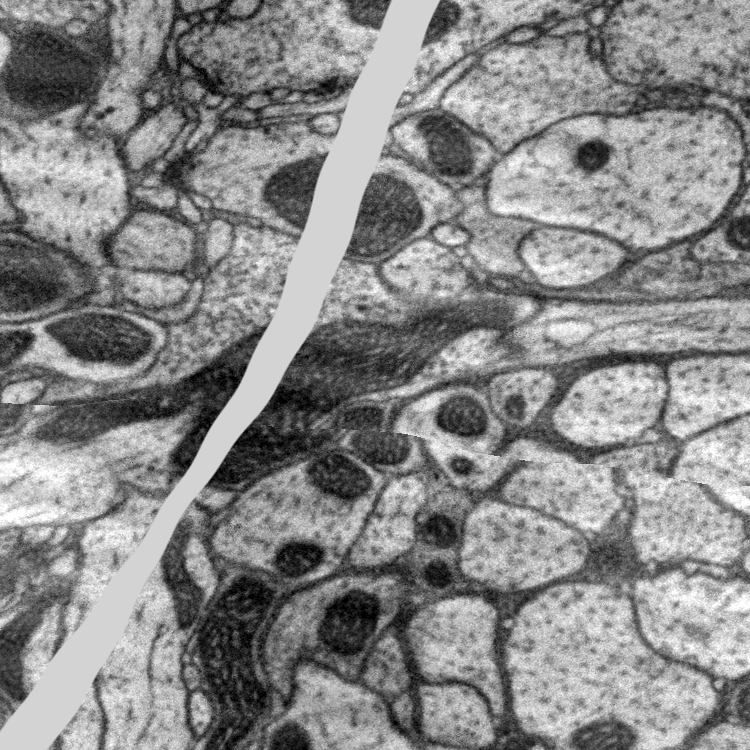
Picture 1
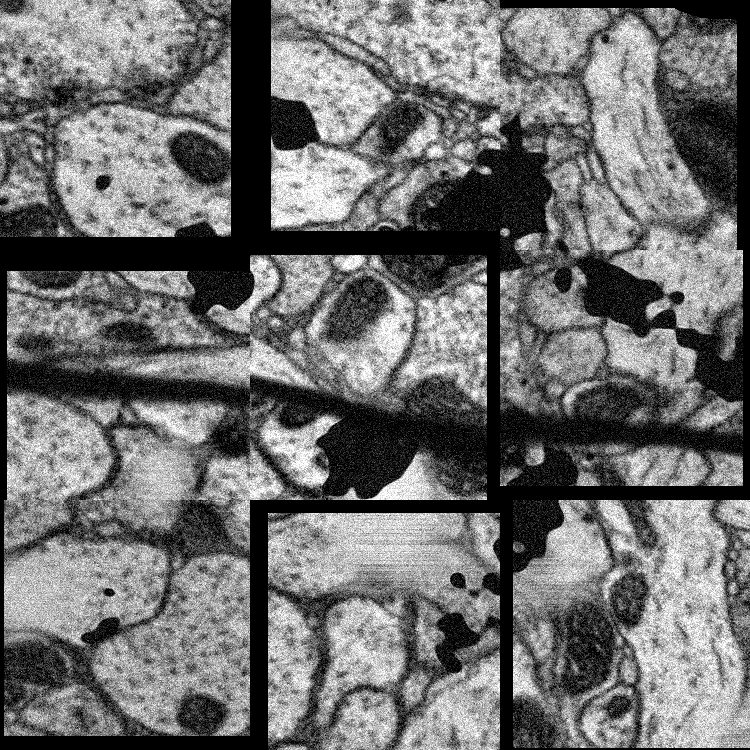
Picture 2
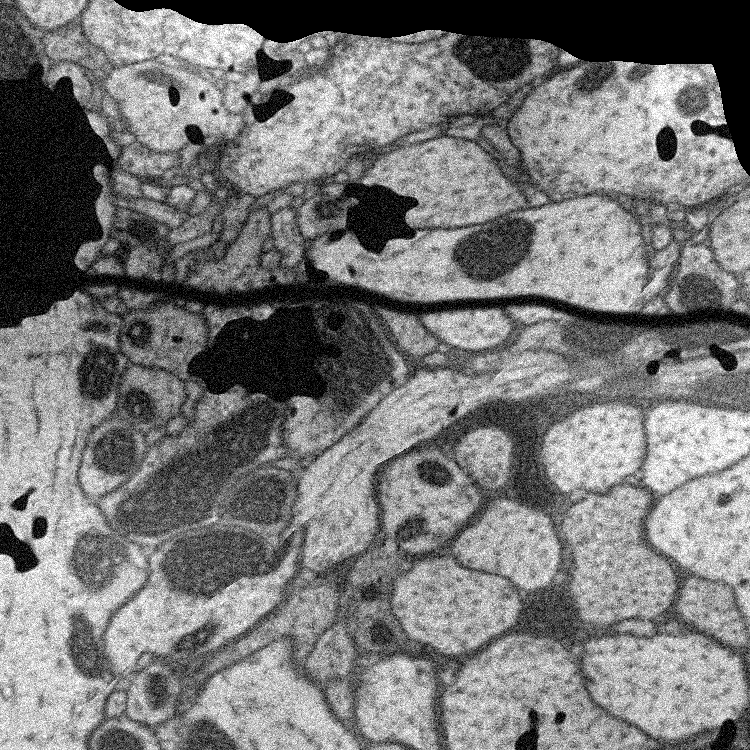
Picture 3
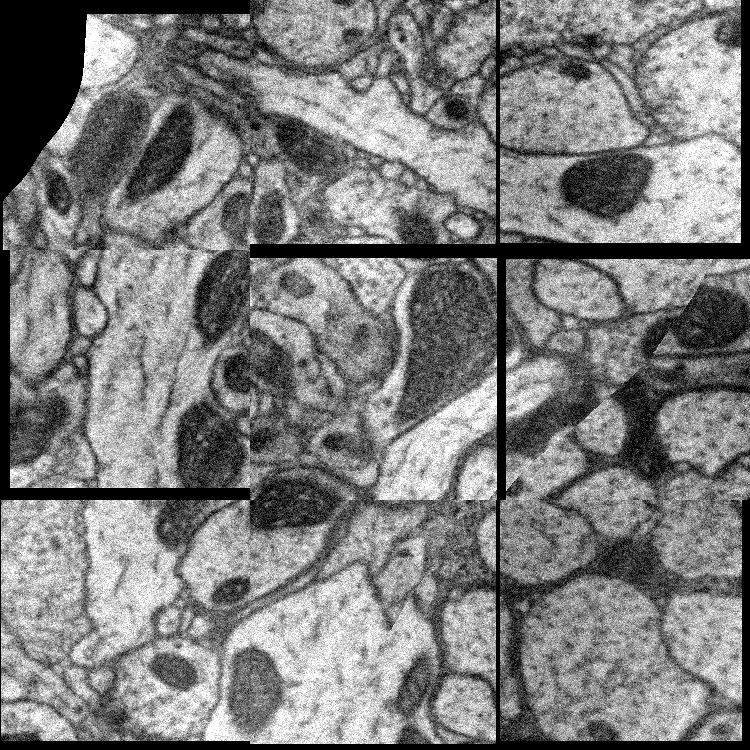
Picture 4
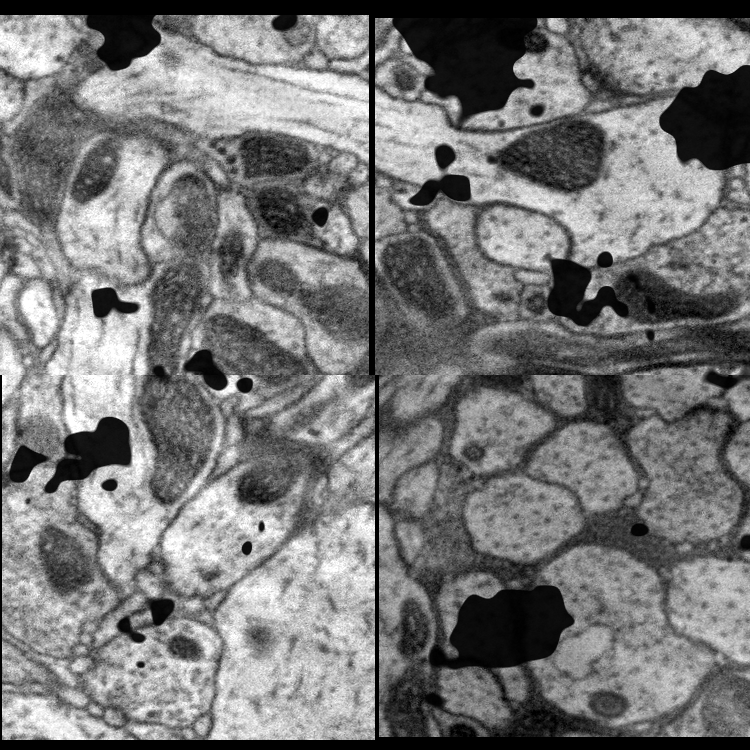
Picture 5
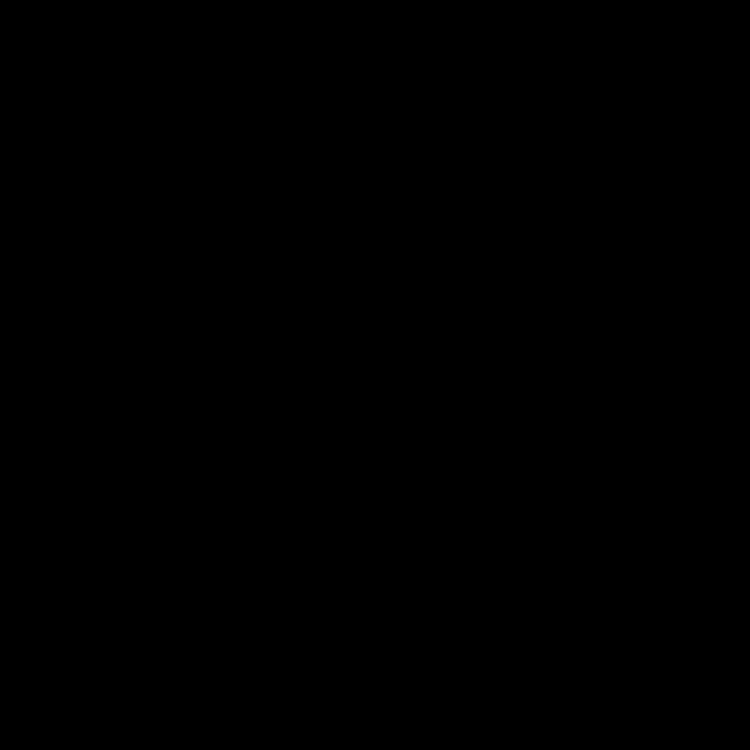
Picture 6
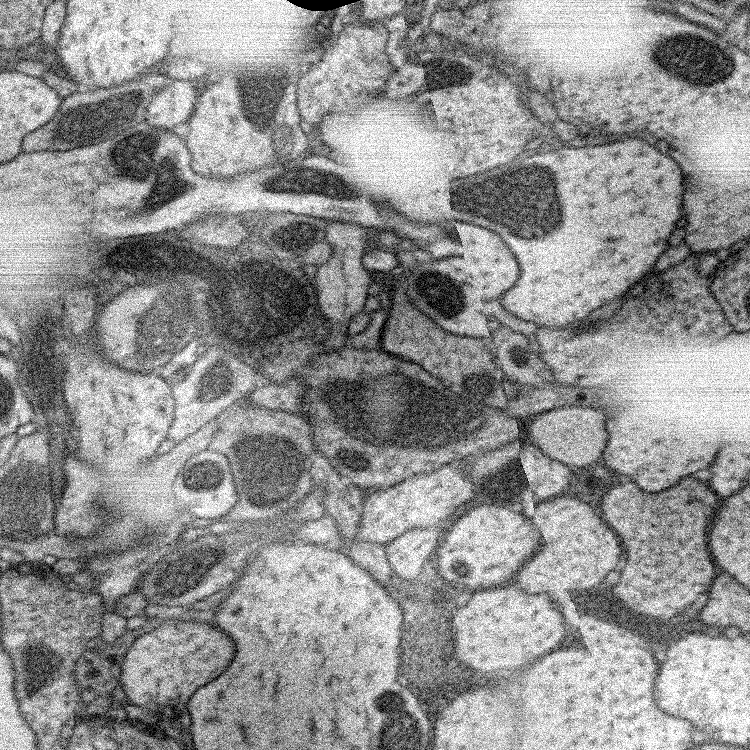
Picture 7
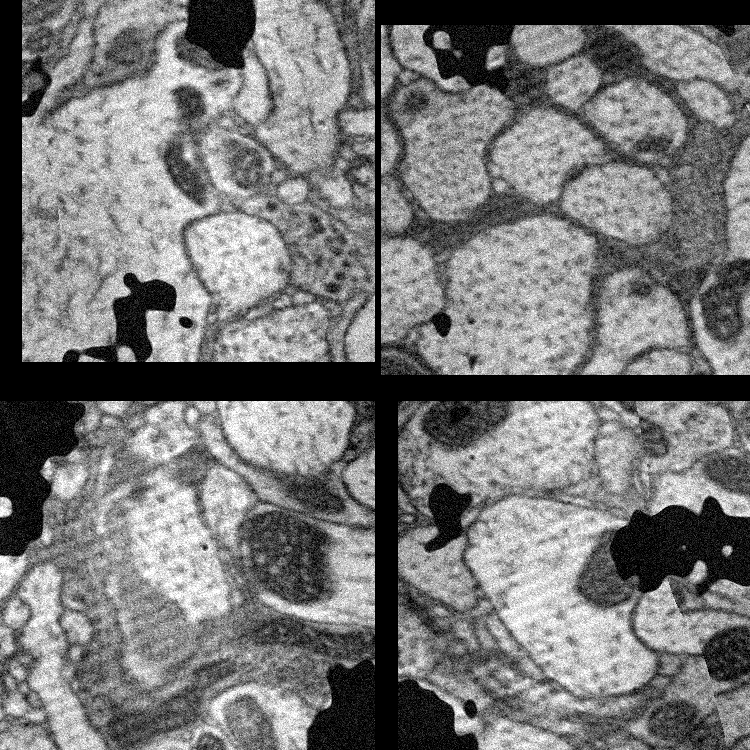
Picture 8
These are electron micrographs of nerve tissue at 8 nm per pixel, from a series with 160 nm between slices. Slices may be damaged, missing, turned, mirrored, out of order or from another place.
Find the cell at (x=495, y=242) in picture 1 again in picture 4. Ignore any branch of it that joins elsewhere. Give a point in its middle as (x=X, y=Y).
(x=514, y=269)

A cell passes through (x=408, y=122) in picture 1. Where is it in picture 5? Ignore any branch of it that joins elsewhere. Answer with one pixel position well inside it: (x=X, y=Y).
(x=398, y=79)

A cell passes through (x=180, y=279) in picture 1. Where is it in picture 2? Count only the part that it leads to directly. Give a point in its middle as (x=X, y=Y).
(x=568, y=356)

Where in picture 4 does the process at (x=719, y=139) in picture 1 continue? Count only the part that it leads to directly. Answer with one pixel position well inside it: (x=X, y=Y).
(x=663, y=218)

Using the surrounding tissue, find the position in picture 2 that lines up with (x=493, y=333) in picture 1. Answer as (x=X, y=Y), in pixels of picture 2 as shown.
(x=283, y=367)

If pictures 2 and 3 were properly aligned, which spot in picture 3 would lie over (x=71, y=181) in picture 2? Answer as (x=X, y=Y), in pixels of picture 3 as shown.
(x=634, y=275)

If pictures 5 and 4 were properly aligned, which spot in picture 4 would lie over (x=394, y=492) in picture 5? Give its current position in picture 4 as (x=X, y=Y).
(x=395, y=541)

